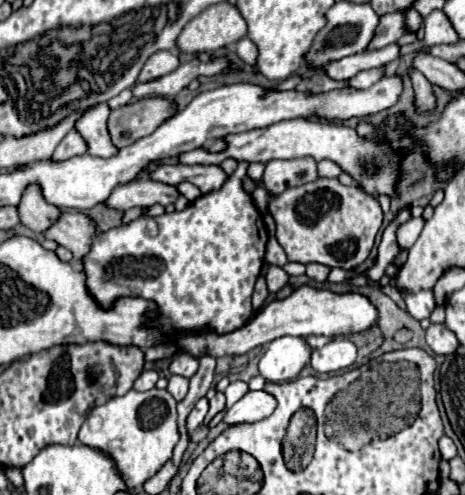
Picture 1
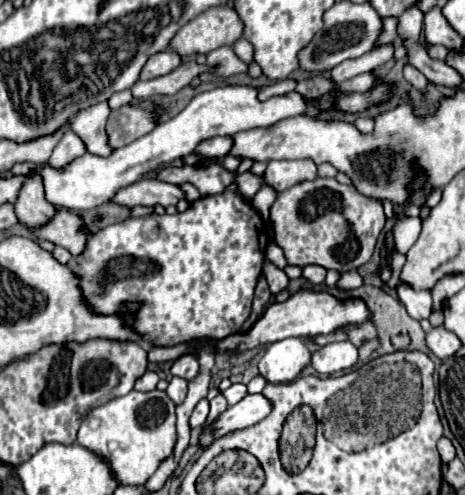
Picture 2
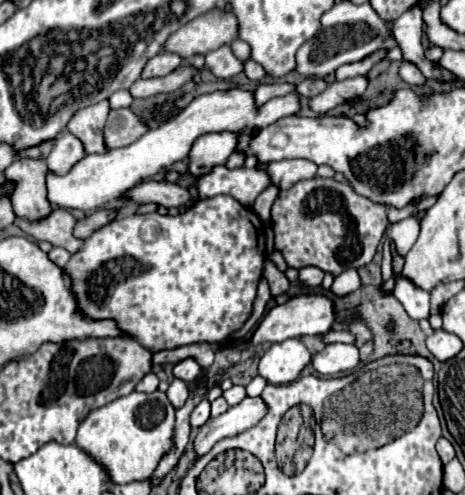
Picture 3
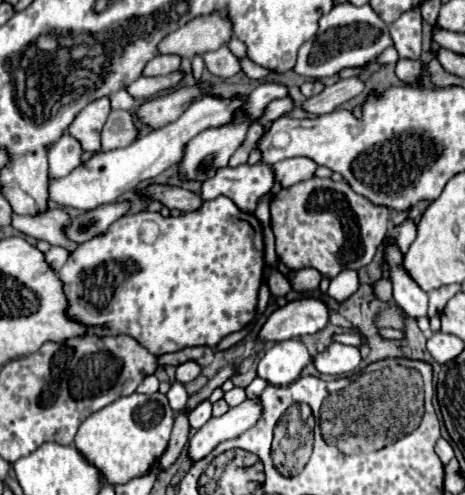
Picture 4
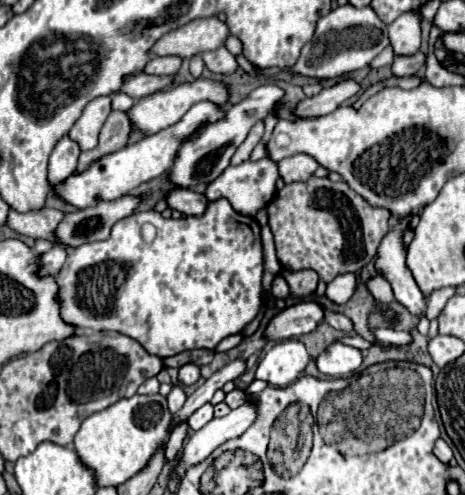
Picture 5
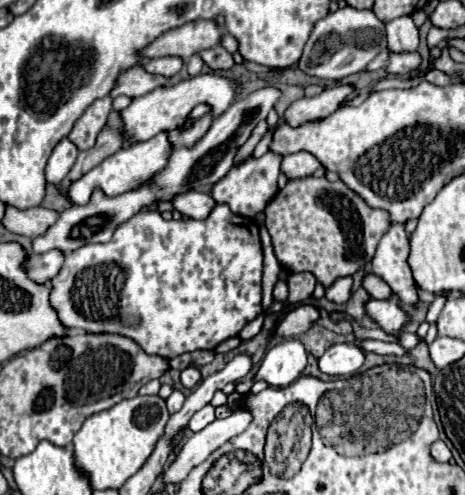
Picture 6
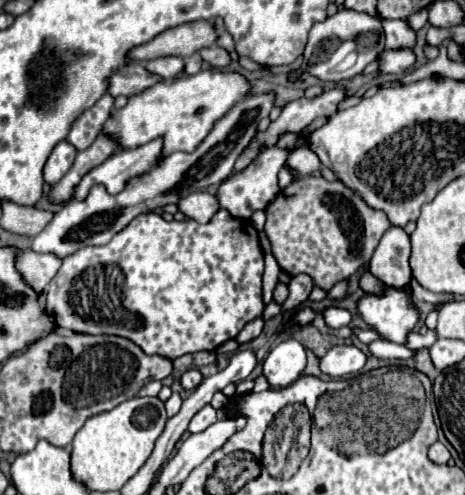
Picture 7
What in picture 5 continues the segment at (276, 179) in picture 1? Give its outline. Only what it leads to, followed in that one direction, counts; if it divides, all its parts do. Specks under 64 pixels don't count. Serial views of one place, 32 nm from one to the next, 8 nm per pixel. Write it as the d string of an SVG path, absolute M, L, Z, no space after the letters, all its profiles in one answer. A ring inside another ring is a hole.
M308 154L288 156L280 160L280 178L284 178L286 184L296 182L296 180L308 180L318 166L320 164Z

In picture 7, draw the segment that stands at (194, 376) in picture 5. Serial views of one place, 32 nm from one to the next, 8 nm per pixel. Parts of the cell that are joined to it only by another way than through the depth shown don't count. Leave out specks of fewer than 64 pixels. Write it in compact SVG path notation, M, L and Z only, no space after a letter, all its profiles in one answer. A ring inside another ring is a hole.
M196 368L188 370L188 372L182 376L182 386L184 386L184 390L194 390L200 382L202 382L202 374L200 374Z

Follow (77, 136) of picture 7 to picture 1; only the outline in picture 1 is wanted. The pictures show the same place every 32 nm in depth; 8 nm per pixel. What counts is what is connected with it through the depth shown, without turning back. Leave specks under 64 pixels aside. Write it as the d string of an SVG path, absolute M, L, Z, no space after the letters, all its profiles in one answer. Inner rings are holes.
M102 102L82 112L82 116L74 122L74 130L86 140L88 152L92 156L108 158L112 156L112 152L118 152L118 148L112 148L112 142L106 130L108 114L110 114L110 108L106 102Z

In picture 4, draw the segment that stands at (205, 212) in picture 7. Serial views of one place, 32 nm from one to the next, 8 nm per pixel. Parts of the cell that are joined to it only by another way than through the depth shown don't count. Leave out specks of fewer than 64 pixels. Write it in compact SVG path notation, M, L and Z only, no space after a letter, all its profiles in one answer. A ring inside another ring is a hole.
M150 186L144 190L144 194L152 196L154 200L164 202L164 206L168 206L170 210L176 208L180 212L196 212L202 206L202 196L194 194L186 188L178 188L178 186Z

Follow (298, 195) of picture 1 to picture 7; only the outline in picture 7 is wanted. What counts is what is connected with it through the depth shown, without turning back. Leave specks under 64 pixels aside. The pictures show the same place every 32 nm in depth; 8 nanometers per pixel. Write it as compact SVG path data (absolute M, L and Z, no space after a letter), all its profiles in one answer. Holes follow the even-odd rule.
M302 176L288 188L284 188L272 204L266 208L266 226L264 232L270 240L272 256L276 258L278 266L290 274L308 274L314 282L314 286L322 290L330 290L336 282L350 278L358 268L368 264L372 258L372 252L376 250L376 244L380 242L382 234L390 228L390 220L382 210L370 208L362 198L358 198L350 188L346 188L340 180L328 182L322 176Z

